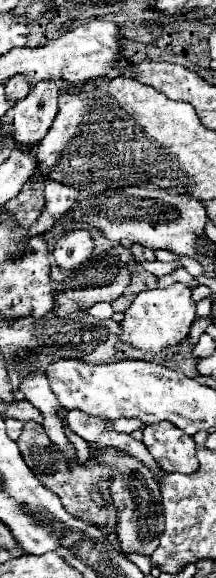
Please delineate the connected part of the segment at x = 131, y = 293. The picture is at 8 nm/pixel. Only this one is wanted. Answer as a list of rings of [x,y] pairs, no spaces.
[[[146,270],[134,274],[134,276],[132,276],[132,282],[128,284],[128,288],[126,288],[124,294],[122,294],[122,302],[124,302],[124,304],[112,304],[114,310],[116,310],[116,312],[124,312],[124,310],[130,306],[132,298],[134,298],[138,292],[142,292],[142,290],[148,290],[150,286],[156,288],[156,276],[154,276],[154,274],[150,276],[150,272],[146,272]]]

